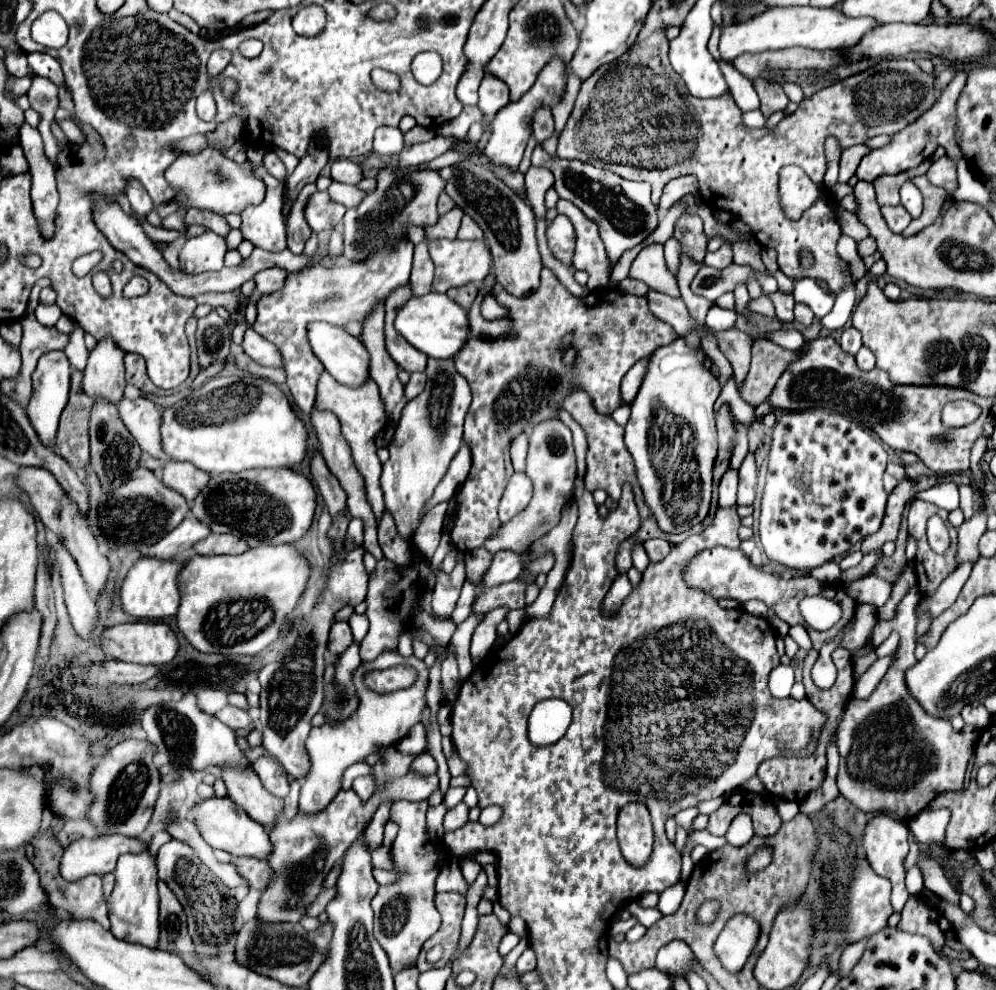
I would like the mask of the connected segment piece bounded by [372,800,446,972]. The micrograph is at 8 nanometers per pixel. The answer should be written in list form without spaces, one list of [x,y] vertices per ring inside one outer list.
[[[428,800],[394,802],[390,808],[390,820],[398,824],[398,836],[392,844],[392,860],[404,870],[398,874],[398,882],[392,886],[380,886],[378,894],[372,898],[374,910],[374,936],[380,946],[390,956],[390,966],[394,972],[404,968],[412,968],[416,958],[424,946],[424,942],[438,932],[442,920],[434,906],[434,882],[440,874],[442,862],[446,854],[438,848],[436,842],[430,840],[426,832],[426,810]]]

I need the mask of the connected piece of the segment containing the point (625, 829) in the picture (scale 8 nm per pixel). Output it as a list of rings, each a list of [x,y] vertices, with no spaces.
[[[626,804],[618,816],[618,840],[632,866],[646,864],[652,852],[652,822],[644,804]]]

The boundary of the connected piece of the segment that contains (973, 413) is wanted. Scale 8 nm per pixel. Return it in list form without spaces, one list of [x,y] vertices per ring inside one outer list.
[[[958,400],[950,402],[942,410],[942,424],[946,428],[960,428],[970,422],[974,422],[980,416],[980,408],[974,402],[968,400]]]

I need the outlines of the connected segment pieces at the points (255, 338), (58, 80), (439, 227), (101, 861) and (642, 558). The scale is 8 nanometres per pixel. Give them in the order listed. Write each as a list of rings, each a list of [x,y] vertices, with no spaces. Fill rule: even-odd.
[[[252,328],[246,330],[242,348],[244,348],[244,352],[246,352],[254,362],[258,362],[260,366],[284,370],[284,362],[282,362],[280,350],[278,350],[272,342],[268,342],[268,340],[264,340],[260,334],[256,334]]]
[[[34,52],[28,54],[28,66],[34,74],[50,78],[54,84],[62,86],[64,84],[64,76],[62,76],[62,68],[60,64],[50,56],[50,54],[42,54],[42,52]]]
[[[458,206],[452,208],[450,212],[442,214],[434,226],[426,226],[424,228],[428,232],[426,236],[430,240],[434,240],[434,238],[456,238],[460,222],[462,222],[462,216],[464,216],[464,212]]]
[[[122,834],[80,838],[64,850],[60,862],[60,874],[66,880],[80,880],[88,874],[102,876],[114,872],[120,854],[126,852],[138,854],[142,850],[144,850],[144,842],[140,838],[128,838]]]
[[[634,544],[634,546],[632,546],[632,562],[634,562],[634,568],[636,568],[638,572],[644,572],[644,568],[648,566],[650,560],[648,560],[642,544]]]

